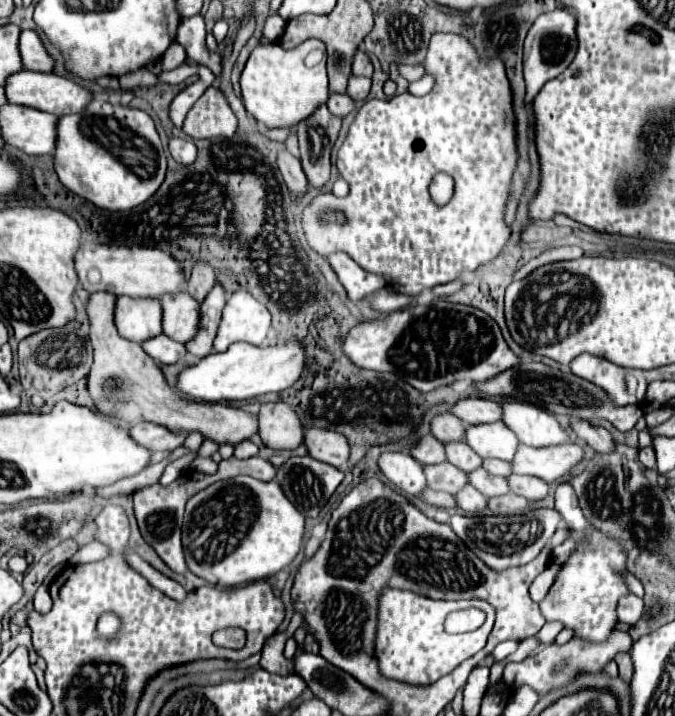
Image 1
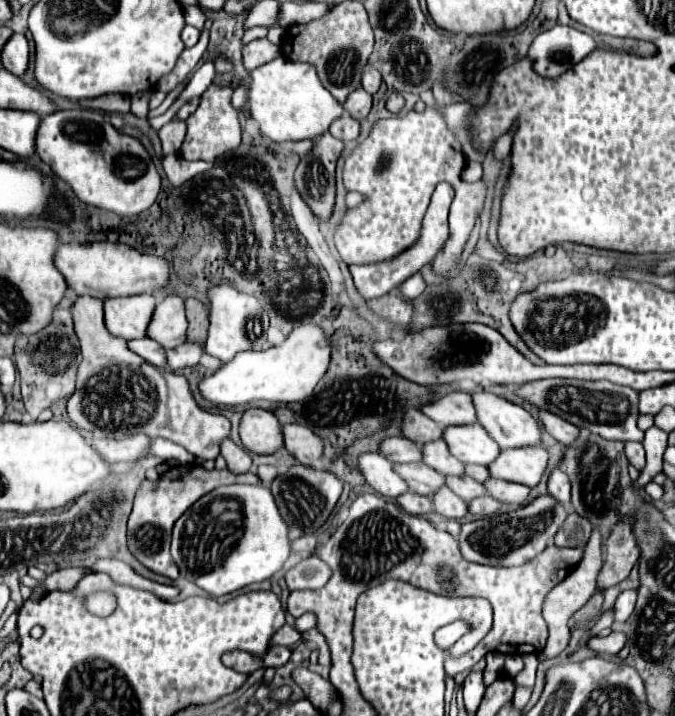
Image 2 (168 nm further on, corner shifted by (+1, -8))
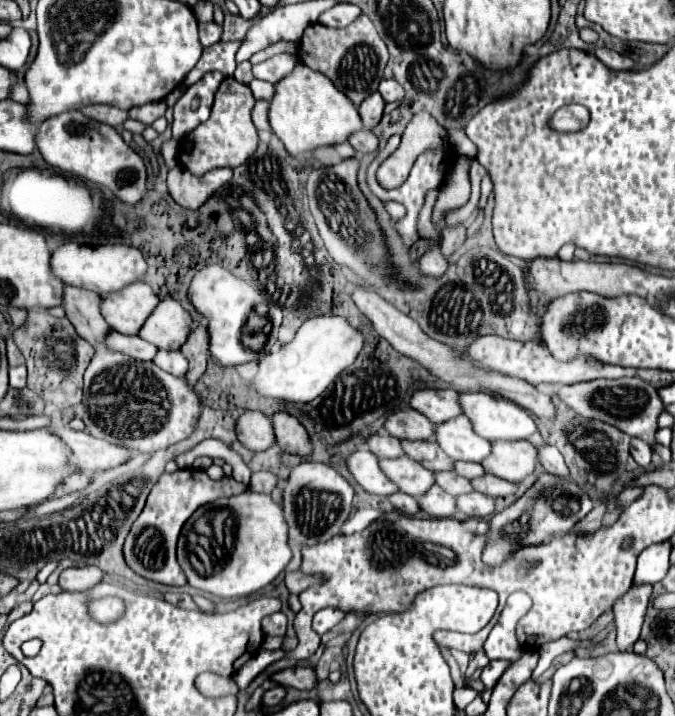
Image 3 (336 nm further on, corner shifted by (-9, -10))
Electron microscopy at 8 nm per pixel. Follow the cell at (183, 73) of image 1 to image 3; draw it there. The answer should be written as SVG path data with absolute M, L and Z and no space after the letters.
M150 102L150 104L144 104L144 106L132 108L132 110L128 112L128 116L130 116L132 120L138 120L138 122L150 126L156 118L164 116L164 112L166 112L166 102Z

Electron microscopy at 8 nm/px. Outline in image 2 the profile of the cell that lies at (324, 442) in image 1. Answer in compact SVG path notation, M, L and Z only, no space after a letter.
M302 424L284 426L284 446L300 464L306 466L324 456L324 440L312 434L312 430Z

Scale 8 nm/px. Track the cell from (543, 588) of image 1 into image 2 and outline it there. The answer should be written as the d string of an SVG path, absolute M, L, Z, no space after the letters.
M582 558L582 562L572 570L570 576L566 576L560 584L556 584L546 596L544 596L544 602L542 602L542 614L549 627L549 636L546 646L542 652L538 652L538 660L544 662L544 660L550 660L550 658L556 658L568 644L568 638L570 638L570 630L568 630L568 620L570 616L580 610L590 598L592 594L596 592L596 580L598 580L598 574L602 570L602 564L604 564L604 558Z

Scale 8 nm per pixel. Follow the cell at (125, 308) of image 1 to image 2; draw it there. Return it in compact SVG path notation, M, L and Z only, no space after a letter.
M138 294L128 298L104 300L106 326L114 336L136 340L148 336L148 322L152 320L156 298L152 294Z

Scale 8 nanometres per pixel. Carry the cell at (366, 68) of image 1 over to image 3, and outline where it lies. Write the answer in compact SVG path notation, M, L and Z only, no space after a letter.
M382 80L378 90L380 90L380 94L382 94L382 98L384 98L386 102L400 102L400 100L404 100L404 96L406 96L404 88L402 88L398 82L394 82L394 80Z

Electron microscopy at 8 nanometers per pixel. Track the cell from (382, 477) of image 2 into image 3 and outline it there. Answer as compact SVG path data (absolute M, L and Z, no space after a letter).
M358 448L356 452L352 452L346 458L346 468L350 470L350 474L354 476L354 480L370 494L378 494L378 496L390 496L394 494L398 488L396 484L392 484L380 470L376 456L366 450L366 448Z

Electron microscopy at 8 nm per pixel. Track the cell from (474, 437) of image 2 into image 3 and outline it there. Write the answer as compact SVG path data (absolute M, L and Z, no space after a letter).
M456 416L454 420L446 420L446 424L434 426L434 438L452 460L480 462L490 454L490 442L472 430L466 416Z

